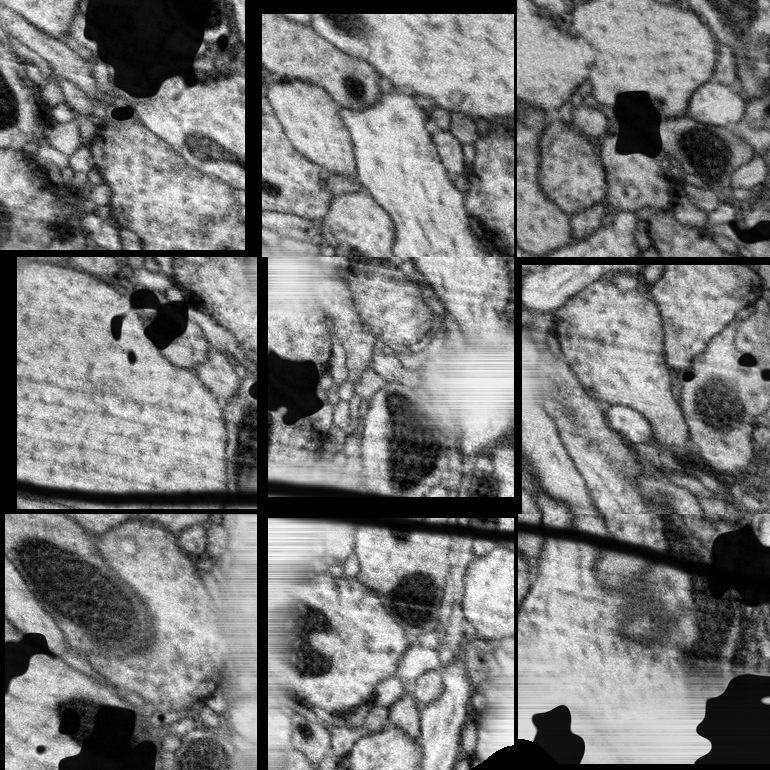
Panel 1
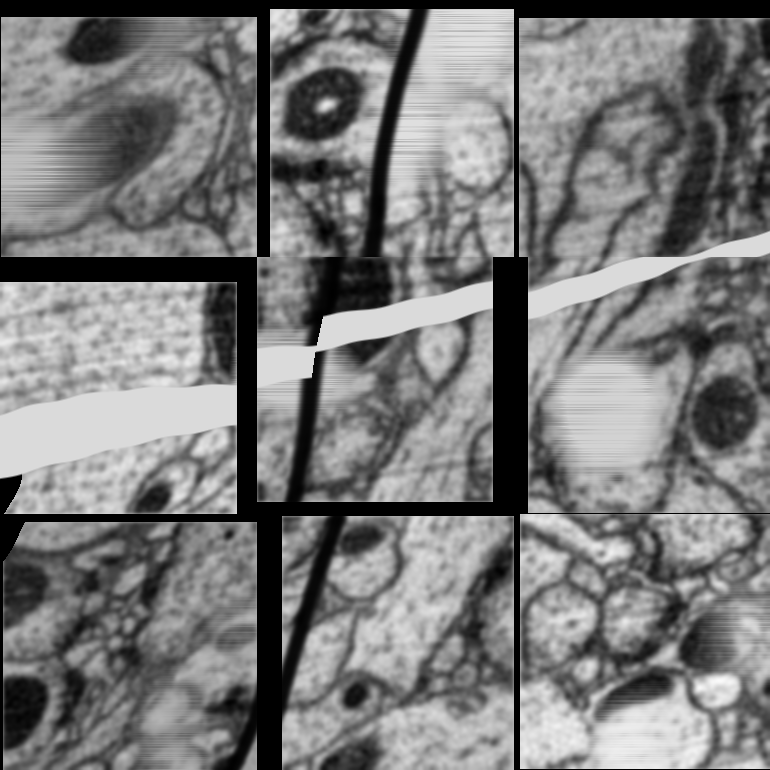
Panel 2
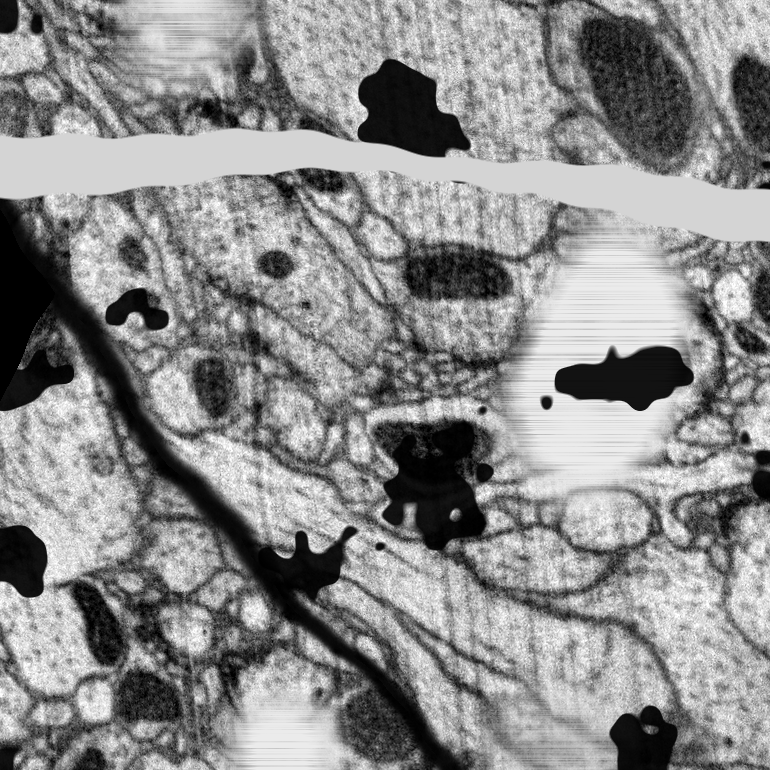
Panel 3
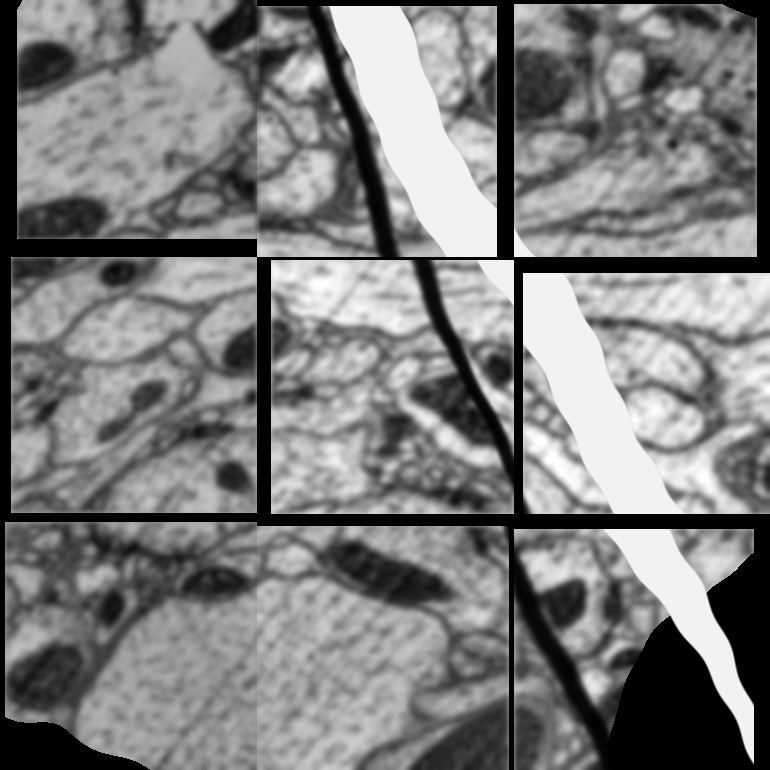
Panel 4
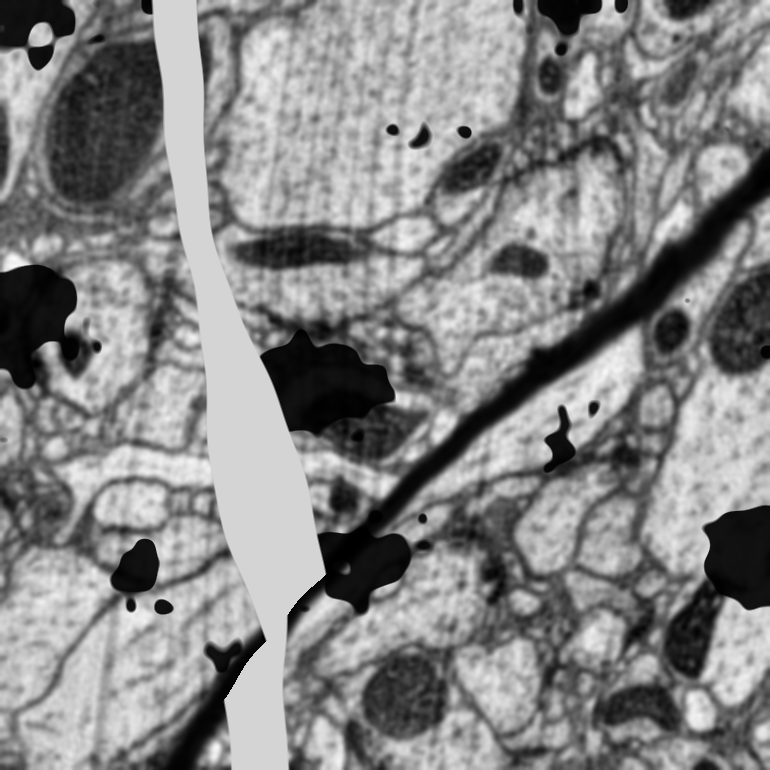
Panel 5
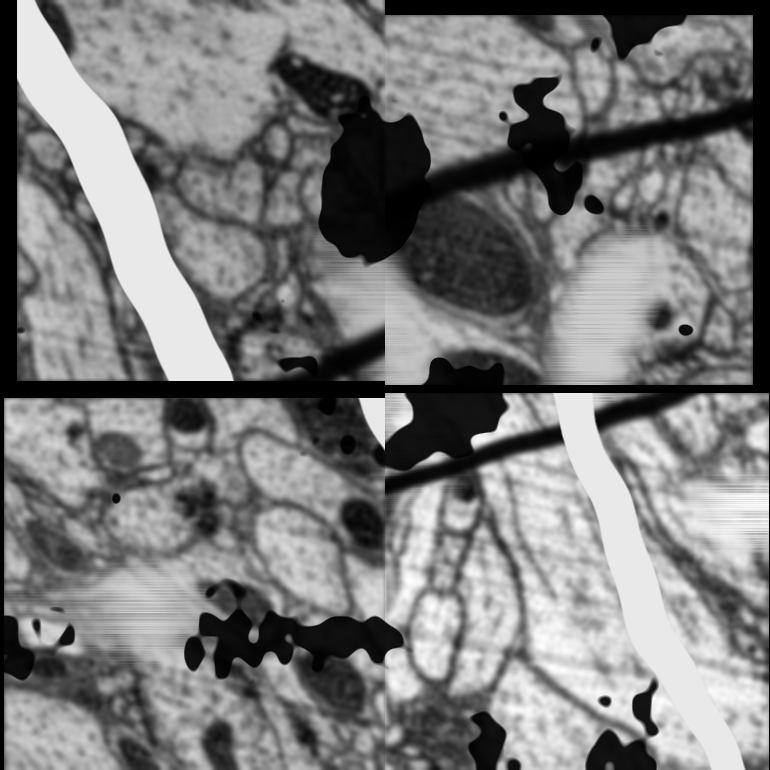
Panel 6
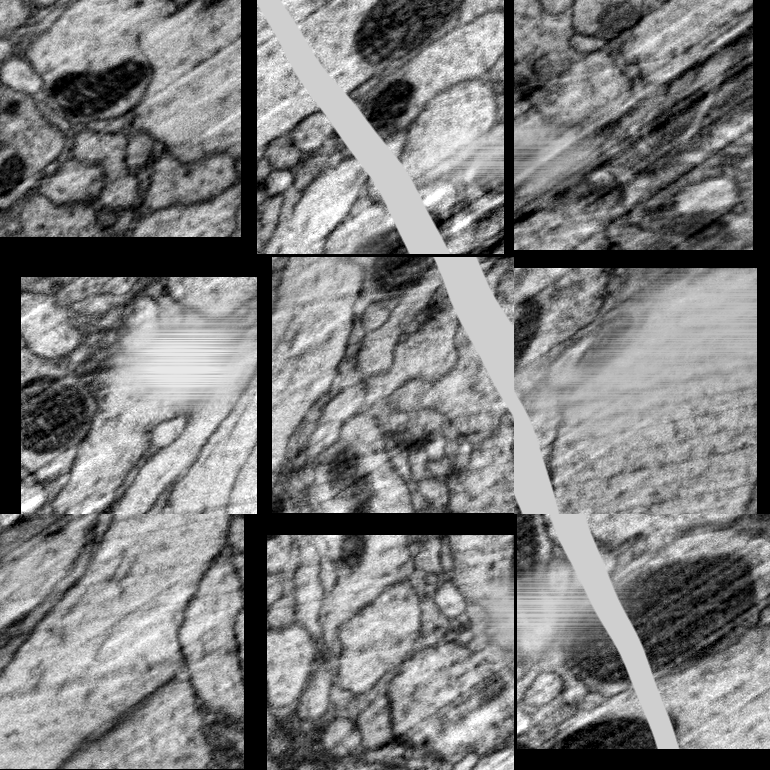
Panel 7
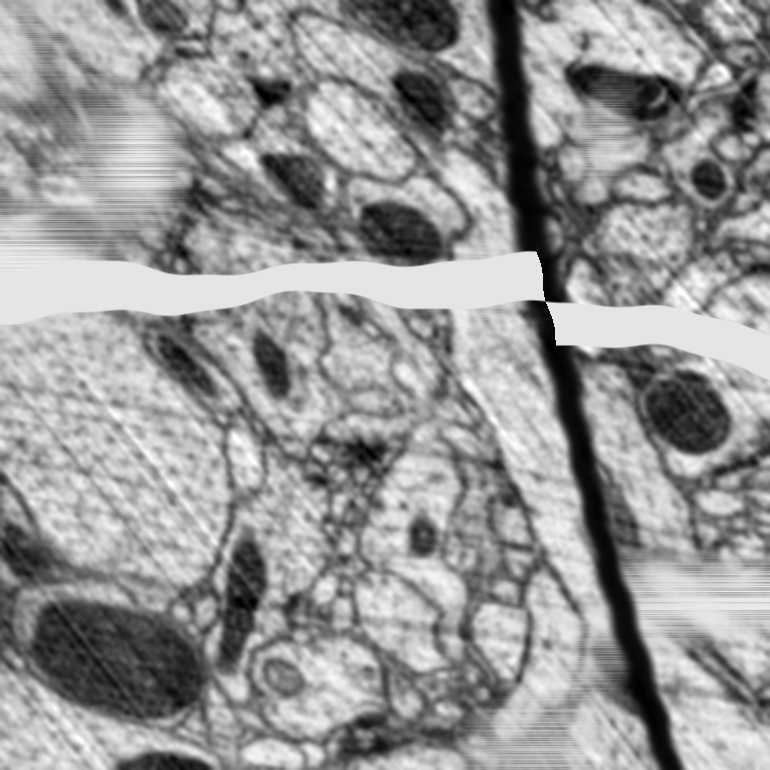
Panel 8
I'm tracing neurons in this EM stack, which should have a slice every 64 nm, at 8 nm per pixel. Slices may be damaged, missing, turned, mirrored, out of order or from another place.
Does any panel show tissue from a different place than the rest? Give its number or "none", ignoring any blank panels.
none

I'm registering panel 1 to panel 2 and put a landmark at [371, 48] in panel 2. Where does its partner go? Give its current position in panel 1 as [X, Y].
[356, 700]

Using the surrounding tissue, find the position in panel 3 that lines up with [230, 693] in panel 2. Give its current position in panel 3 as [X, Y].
[63, 256]

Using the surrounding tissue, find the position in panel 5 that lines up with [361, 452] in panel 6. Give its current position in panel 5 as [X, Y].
[732, 333]

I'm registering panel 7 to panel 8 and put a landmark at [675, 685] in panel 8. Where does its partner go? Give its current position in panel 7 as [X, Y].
[28, 687]

